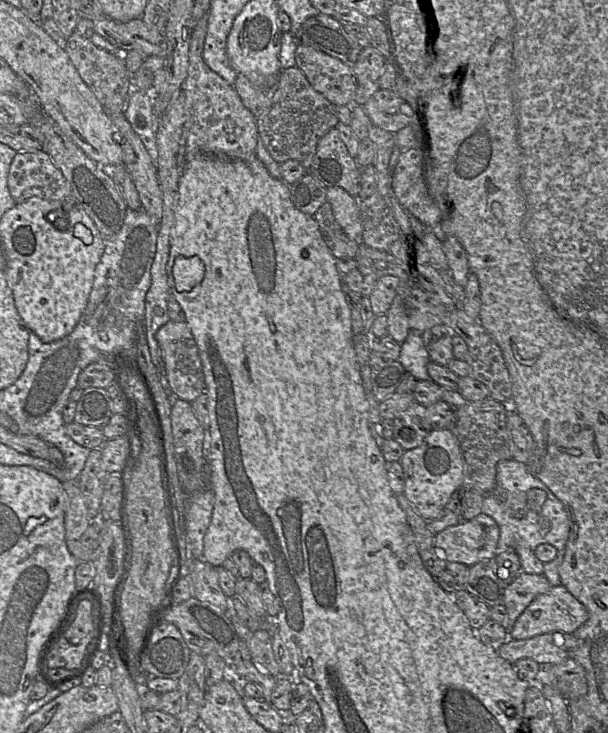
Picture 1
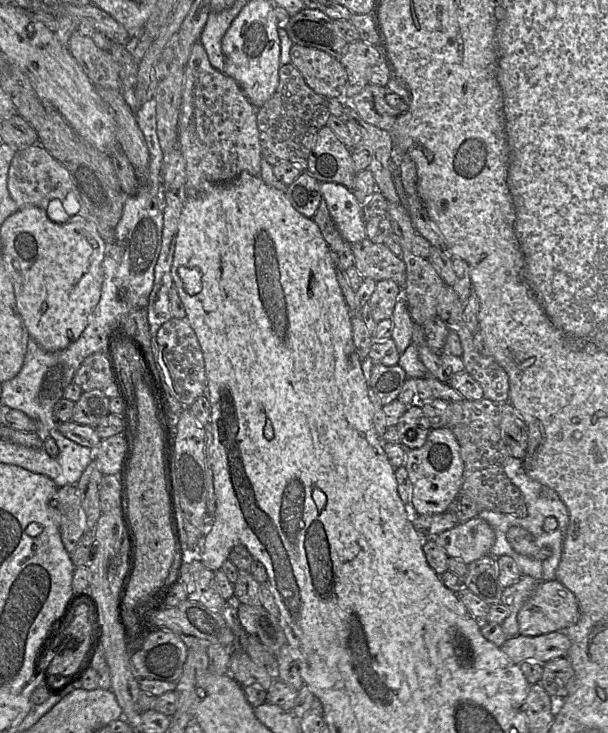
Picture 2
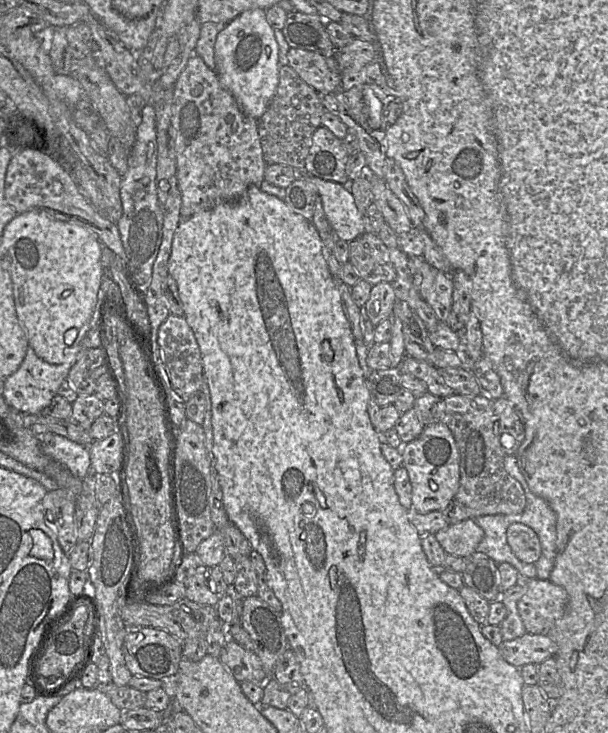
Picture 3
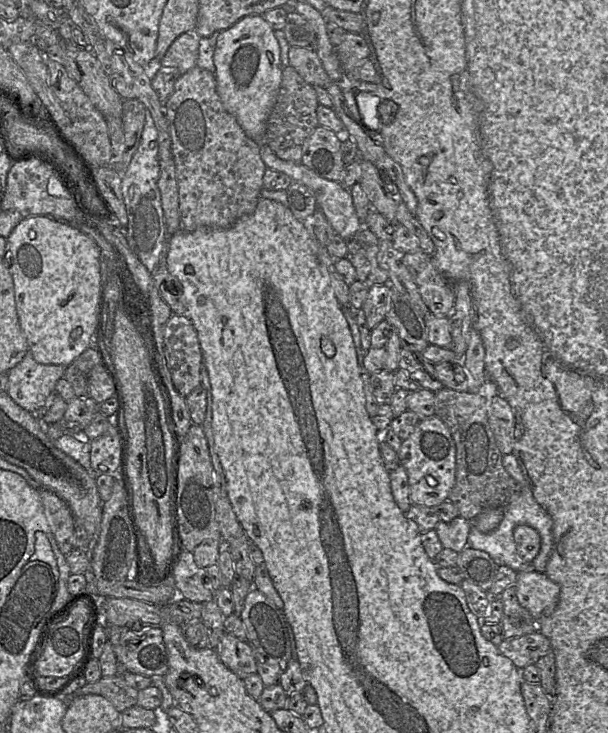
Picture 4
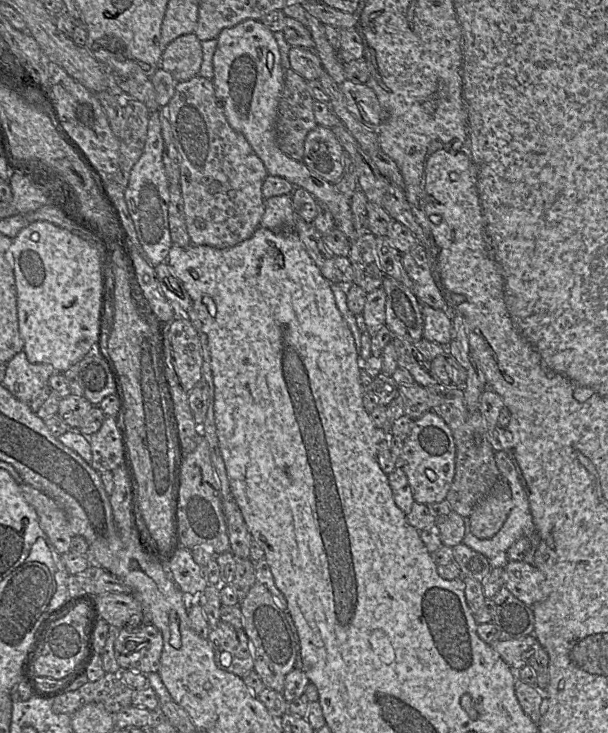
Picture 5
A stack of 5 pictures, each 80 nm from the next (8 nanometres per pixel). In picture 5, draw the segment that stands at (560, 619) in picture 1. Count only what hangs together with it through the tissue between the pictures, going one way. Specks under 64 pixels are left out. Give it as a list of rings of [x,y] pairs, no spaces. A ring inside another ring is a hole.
[[[508,561],[504,566],[504,587],[531,607],[546,598],[549,587],[544,574],[524,561]]]

